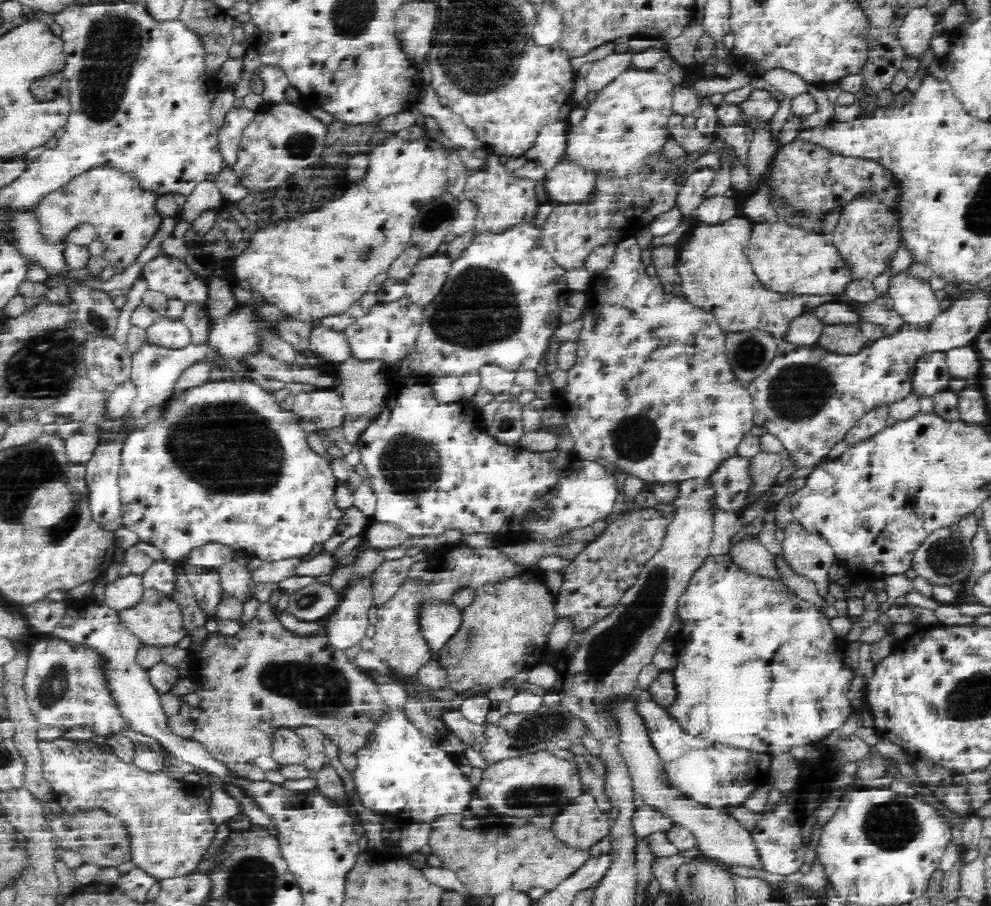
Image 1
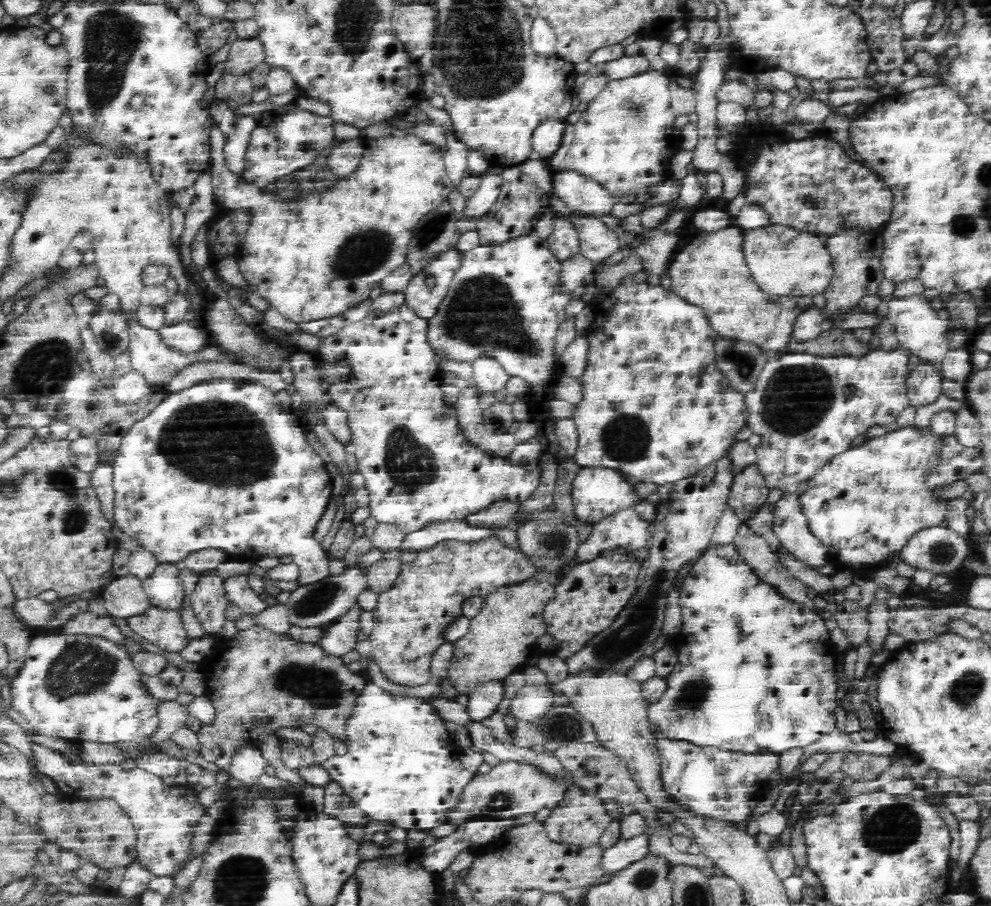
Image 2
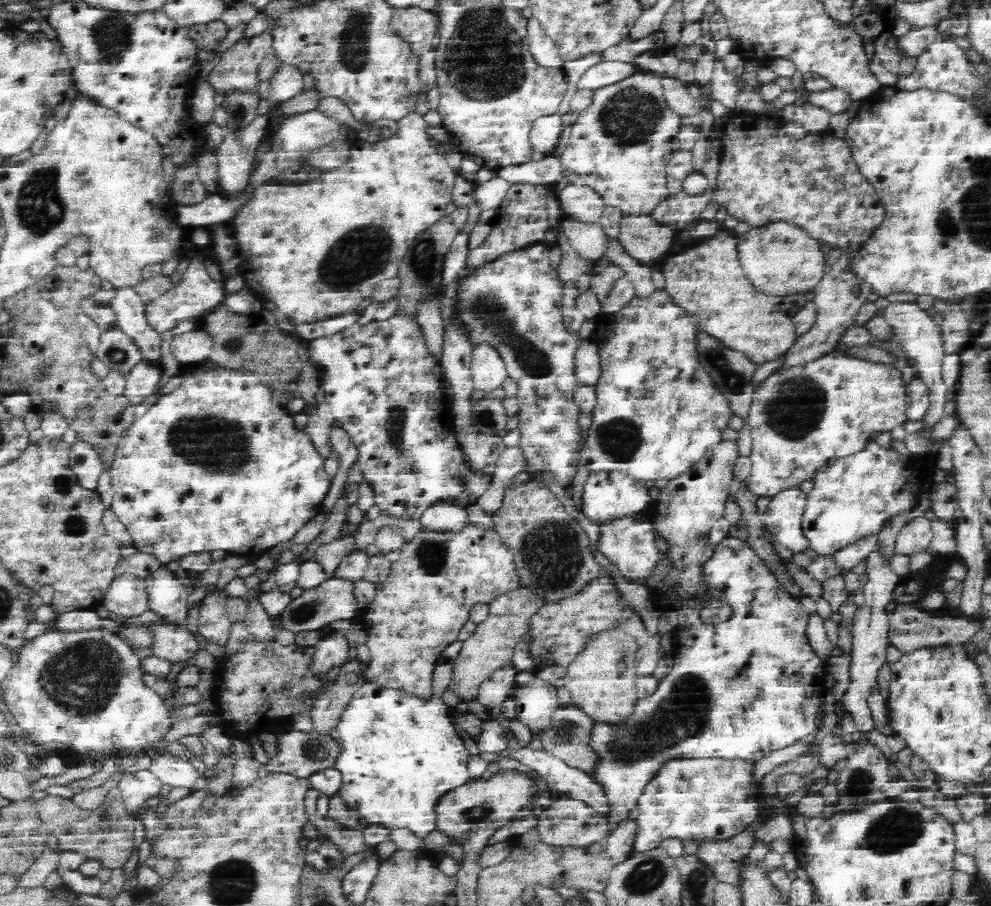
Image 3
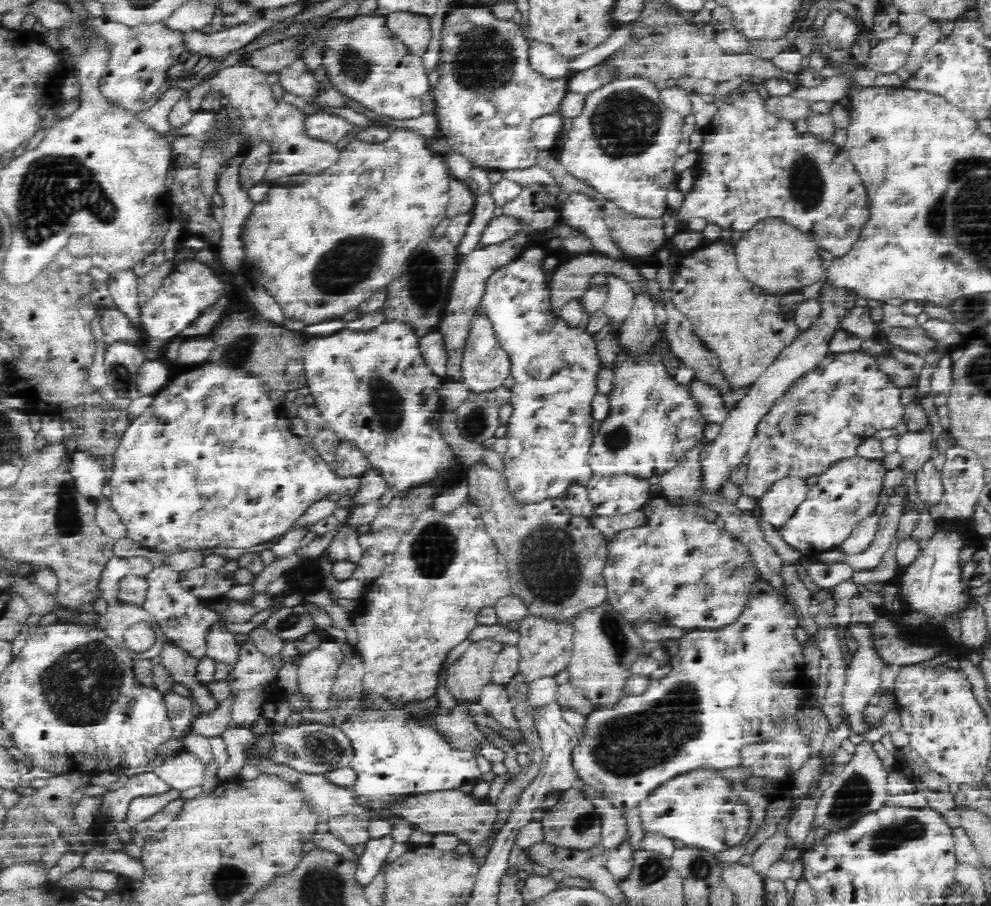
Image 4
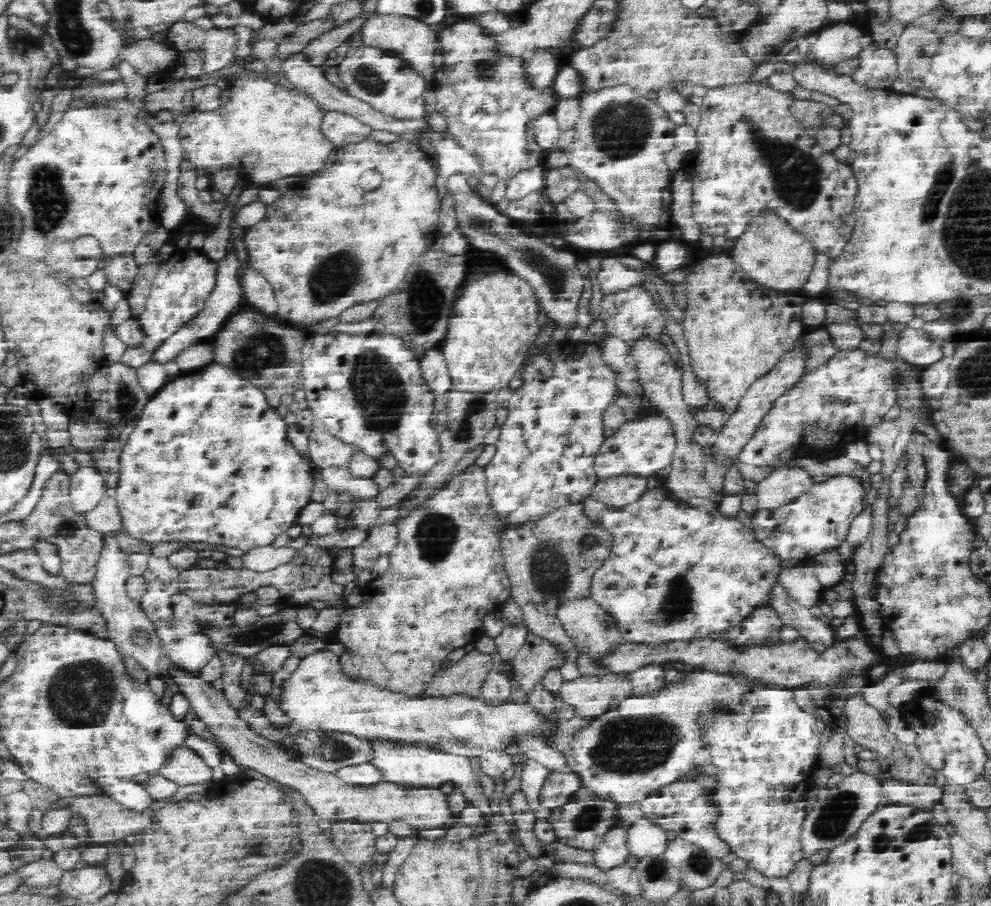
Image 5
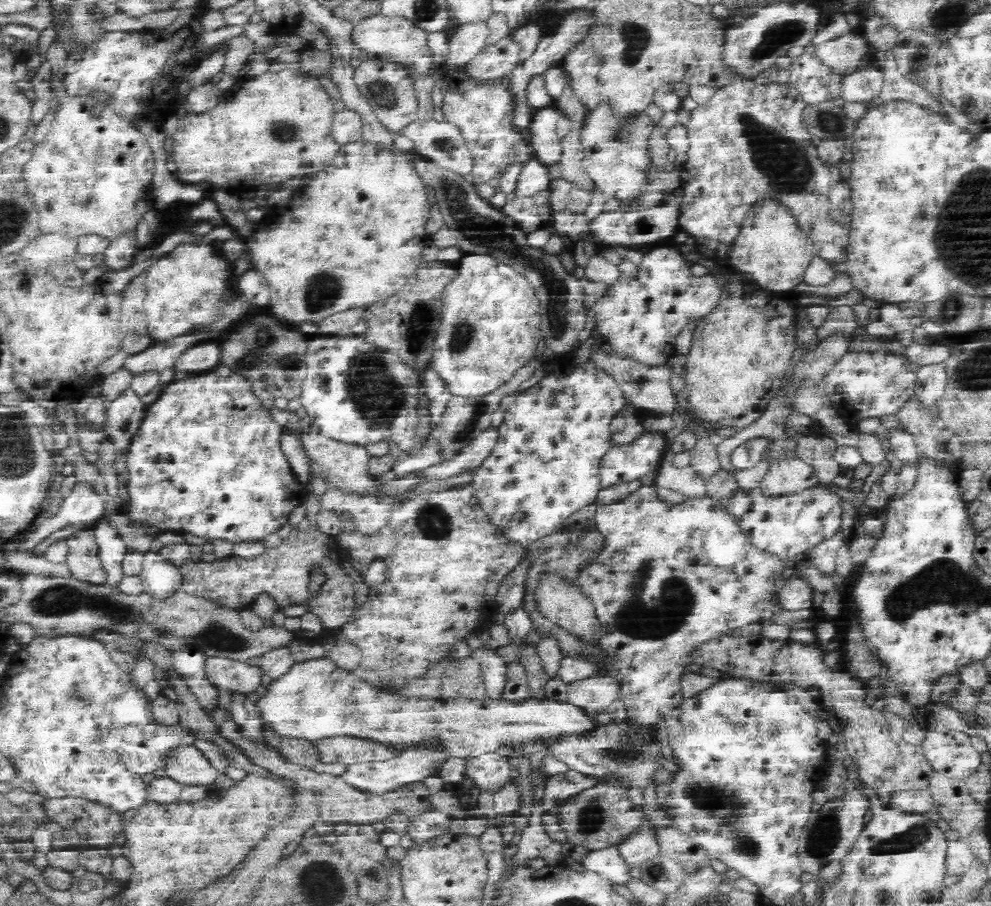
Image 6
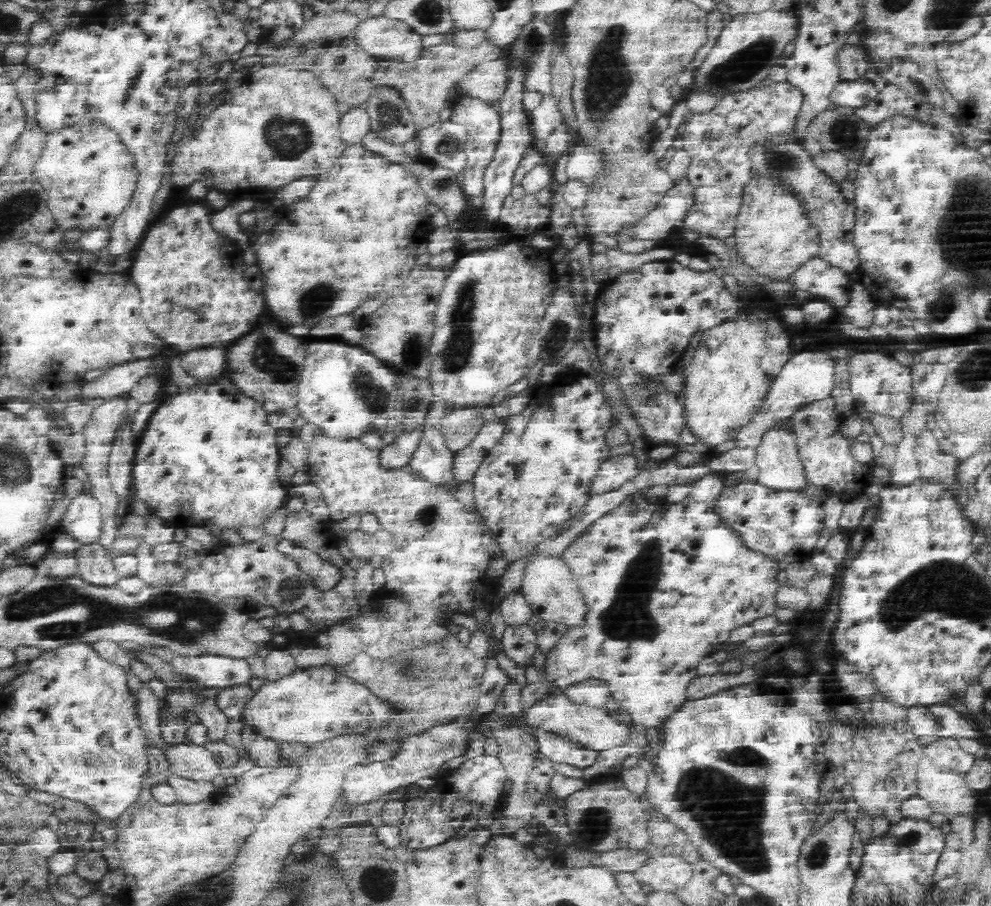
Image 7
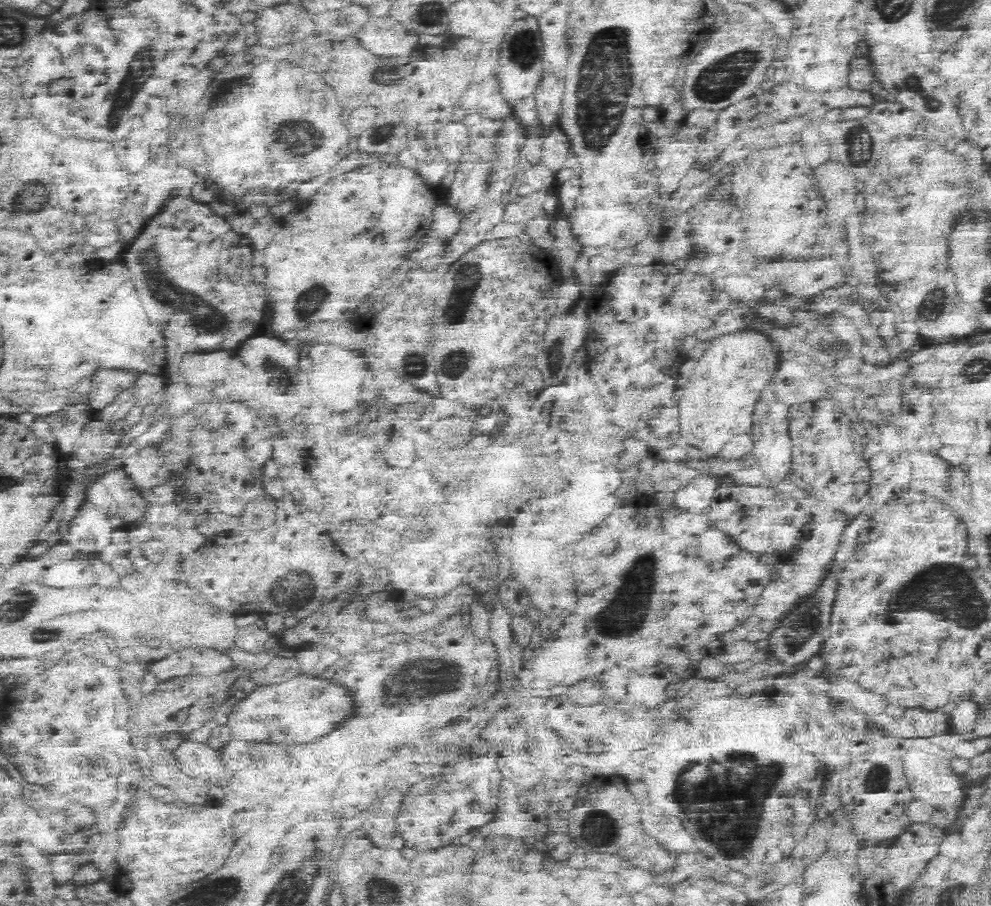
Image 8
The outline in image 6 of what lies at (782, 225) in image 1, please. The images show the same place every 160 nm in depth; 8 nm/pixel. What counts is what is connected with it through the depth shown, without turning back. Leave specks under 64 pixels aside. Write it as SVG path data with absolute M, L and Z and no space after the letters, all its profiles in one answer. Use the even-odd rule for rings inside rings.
M764 198L748 210L742 221L738 236L730 245L730 262L734 270L746 272L764 290L786 292L803 282L804 270L813 259L813 247L806 233L798 227L796 219L782 202Z

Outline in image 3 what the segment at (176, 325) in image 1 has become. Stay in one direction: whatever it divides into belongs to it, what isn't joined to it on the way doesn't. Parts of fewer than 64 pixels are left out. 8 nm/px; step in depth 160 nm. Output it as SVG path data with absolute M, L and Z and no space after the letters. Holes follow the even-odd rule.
M201 327L193 331L173 336L170 350L180 363L180 366L193 367L209 360L213 352L213 340L210 334Z

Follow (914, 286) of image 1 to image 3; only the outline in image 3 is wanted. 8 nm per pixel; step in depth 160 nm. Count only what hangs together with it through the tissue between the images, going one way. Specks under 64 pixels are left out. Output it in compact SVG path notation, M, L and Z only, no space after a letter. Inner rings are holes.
M893 302L886 306L884 316L886 322L894 329L894 340L903 348L908 359L915 362L919 371L920 381L926 384L929 391L929 407L922 424L924 428L917 432L921 440L933 440L932 428L942 420L945 416L946 404L946 386L942 381L942 360L944 359L944 351L942 351L942 339L939 330L940 326L936 326L933 317L928 315L925 310L920 310L914 302Z

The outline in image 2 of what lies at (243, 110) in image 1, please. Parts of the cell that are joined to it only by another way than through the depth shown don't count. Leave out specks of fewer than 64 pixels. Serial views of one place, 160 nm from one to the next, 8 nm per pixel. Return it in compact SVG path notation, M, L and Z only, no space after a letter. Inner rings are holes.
M215 101L208 105L209 114L225 138L223 156L227 169L242 177L247 156L250 134L258 121L250 115L236 115L226 101Z

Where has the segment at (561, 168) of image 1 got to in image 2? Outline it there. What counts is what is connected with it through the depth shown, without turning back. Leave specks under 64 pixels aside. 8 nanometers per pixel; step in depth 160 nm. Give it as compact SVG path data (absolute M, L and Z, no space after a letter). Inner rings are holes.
M568 170L554 173L552 180L553 196L568 208L585 217L607 220L613 198L590 177Z

